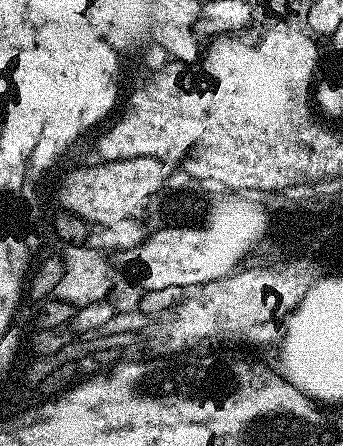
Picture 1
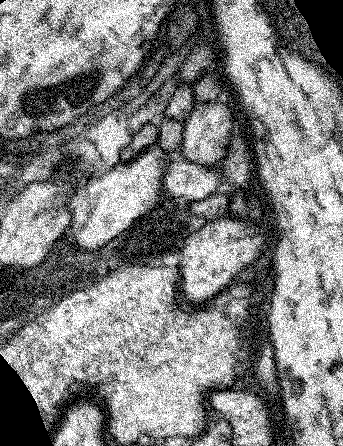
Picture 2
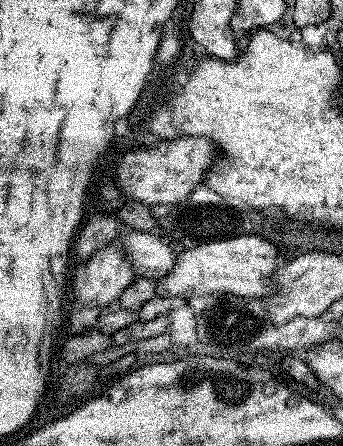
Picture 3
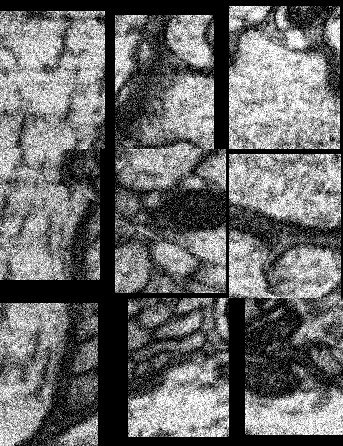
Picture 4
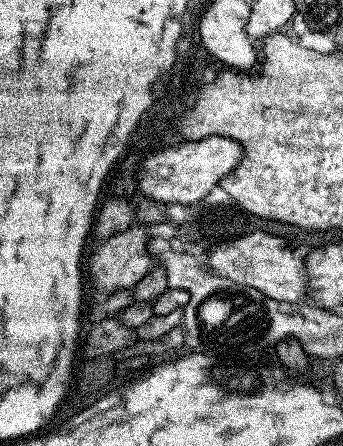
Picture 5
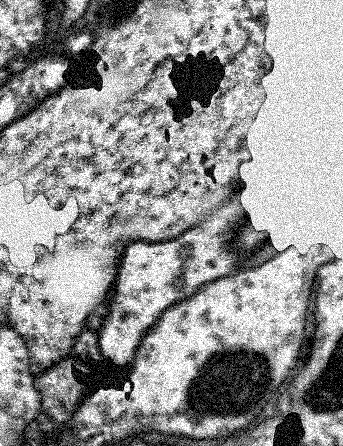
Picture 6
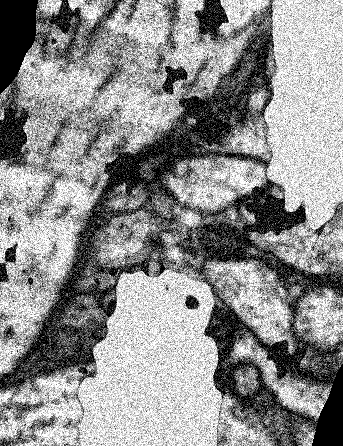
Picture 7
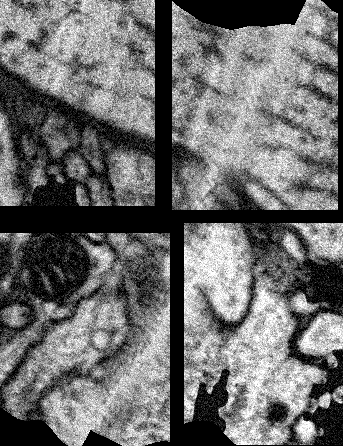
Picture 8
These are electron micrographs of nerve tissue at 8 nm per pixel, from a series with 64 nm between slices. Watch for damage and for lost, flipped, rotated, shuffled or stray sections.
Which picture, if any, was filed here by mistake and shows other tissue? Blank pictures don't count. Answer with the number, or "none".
6

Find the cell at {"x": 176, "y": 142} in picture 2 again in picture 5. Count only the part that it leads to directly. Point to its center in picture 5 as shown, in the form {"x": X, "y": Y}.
{"x": 149, "y": 289}

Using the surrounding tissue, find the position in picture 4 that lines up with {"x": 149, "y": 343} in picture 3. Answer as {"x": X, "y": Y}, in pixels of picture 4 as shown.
{"x": 177, "y": 341}

